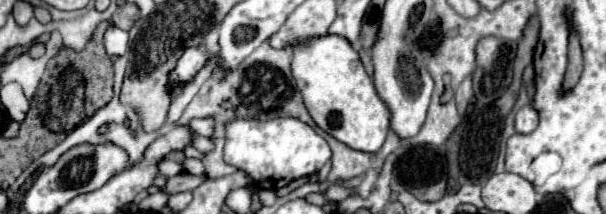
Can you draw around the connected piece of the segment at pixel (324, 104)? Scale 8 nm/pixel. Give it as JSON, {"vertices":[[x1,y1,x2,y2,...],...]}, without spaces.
{"vertices":[[325,35,319,39,311,39,311,43,301,43,297,47,293,47,293,75,299,83,299,91,303,95,305,107,309,111,309,115,313,117,313,121,331,137,335,137,337,141,345,143,347,147,355,149,355,151,365,151,365,153,377,153,383,143,385,137,389,133,389,121,391,121,391,111,389,107,383,103,383,99,377,95,373,79,367,75,359,53,351,47,351,43,339,35]]}

